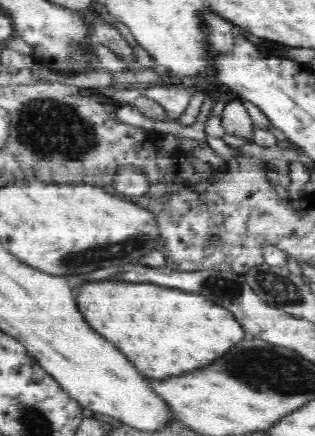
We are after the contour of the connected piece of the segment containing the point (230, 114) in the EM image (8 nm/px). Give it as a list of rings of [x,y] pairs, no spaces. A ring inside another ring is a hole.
[[[237,97],[228,98],[223,108],[220,116],[221,126],[223,126],[225,133],[233,135],[233,137],[247,139],[253,143],[256,127],[247,109],[245,109],[245,105],[243,105],[243,100],[241,101]]]

